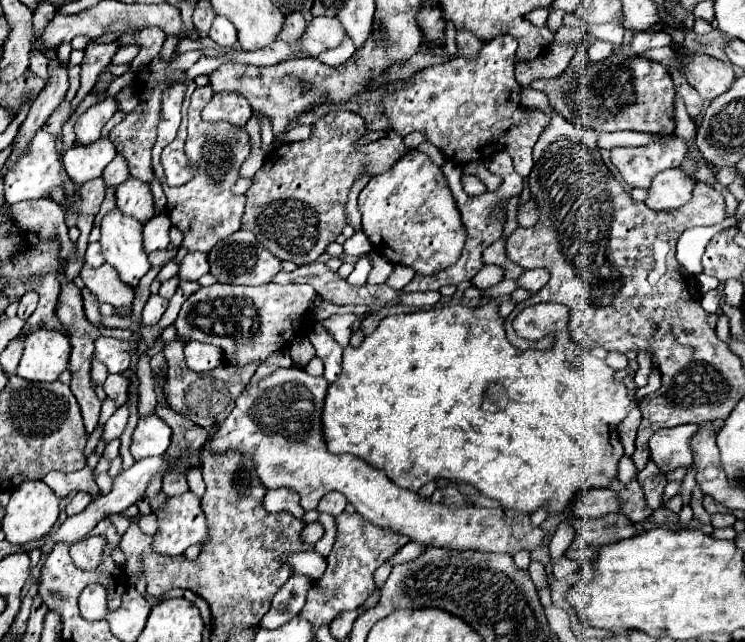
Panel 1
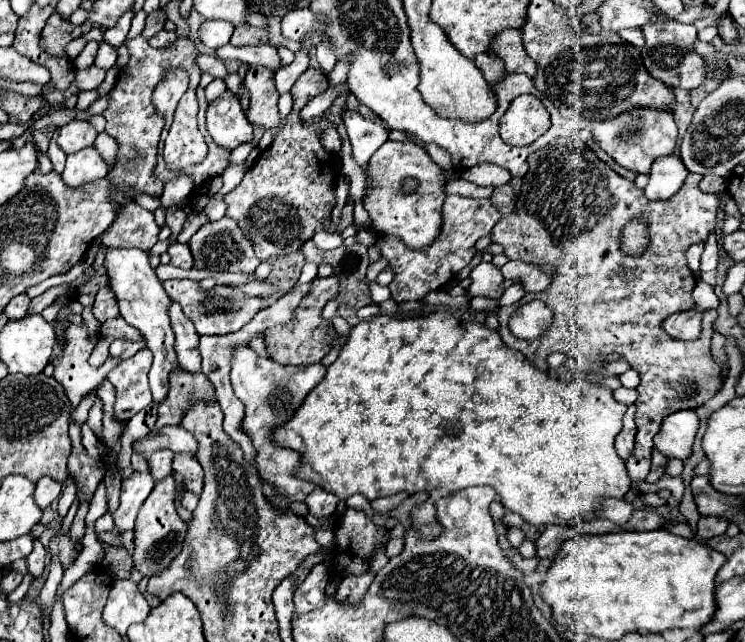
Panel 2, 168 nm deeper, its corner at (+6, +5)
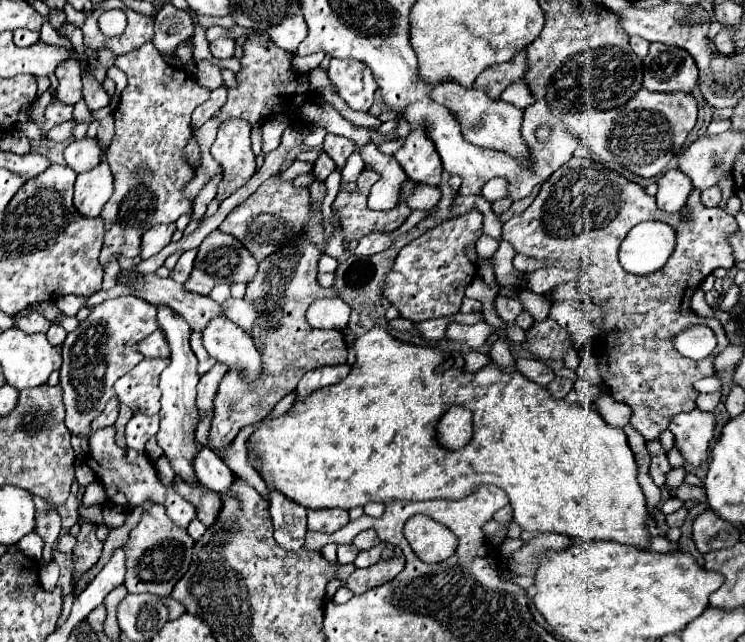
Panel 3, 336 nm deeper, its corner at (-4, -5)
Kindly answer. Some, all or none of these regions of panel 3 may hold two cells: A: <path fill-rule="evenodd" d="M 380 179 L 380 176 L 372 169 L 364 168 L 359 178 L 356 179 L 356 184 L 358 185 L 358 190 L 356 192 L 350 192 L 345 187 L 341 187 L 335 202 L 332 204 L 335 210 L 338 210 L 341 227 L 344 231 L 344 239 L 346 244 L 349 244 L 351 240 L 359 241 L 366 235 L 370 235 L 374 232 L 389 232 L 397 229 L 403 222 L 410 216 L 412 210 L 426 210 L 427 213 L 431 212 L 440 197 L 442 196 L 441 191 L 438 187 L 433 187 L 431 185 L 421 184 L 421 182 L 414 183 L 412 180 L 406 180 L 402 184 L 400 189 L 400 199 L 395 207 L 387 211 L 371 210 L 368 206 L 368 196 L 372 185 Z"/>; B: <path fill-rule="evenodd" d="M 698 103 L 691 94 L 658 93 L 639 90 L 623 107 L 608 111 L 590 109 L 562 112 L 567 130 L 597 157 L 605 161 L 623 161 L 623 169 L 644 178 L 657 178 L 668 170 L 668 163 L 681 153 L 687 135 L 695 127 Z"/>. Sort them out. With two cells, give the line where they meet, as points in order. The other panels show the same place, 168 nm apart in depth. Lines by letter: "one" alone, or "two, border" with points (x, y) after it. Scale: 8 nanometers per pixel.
A: two, border (415, 183), (413, 192), (406, 199), (406, 204), (411, 210)
B: one

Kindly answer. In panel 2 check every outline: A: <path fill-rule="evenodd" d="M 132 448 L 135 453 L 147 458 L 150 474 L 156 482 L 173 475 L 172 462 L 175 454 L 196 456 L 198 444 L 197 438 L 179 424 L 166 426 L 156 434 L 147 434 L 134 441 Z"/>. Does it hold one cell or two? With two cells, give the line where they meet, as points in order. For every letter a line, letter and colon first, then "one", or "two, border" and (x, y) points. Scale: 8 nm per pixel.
A: two, border (175, 453), (168, 448), (160, 448), (155, 450), (148, 458)

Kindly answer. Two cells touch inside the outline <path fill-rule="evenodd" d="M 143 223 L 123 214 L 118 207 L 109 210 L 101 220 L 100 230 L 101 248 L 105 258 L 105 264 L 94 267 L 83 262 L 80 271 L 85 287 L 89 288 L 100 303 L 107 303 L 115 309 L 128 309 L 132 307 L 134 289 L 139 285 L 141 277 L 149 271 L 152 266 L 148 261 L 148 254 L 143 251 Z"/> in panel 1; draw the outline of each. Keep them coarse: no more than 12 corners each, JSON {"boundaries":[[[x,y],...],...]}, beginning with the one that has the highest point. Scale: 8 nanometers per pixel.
{"boundaries":[[[118,207],[101,220],[101,248],[135,289],[152,266],[143,223]],[[107,261],[80,276],[100,303],[132,307],[134,289]]]}

